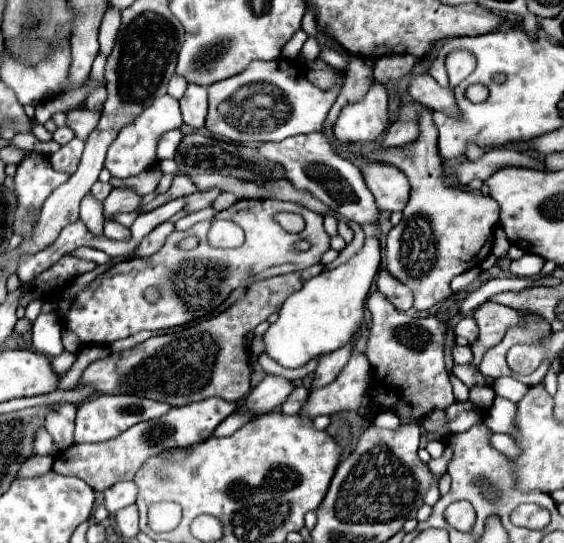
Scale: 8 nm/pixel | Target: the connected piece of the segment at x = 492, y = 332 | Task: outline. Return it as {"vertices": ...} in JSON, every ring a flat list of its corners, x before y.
{"vertices":[[498,303,480,305,474,311,474,319,476,319,476,325,480,329,478,341,472,345,474,361,480,361,482,355,490,347,498,345,510,327,526,327,528,325,520,311,506,307,506,305,498,305]]}

